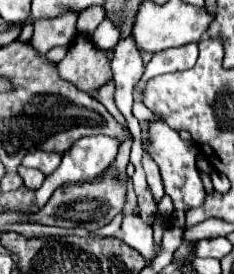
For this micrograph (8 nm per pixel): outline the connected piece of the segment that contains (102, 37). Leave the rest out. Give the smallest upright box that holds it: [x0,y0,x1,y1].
[92,19,118,49]

